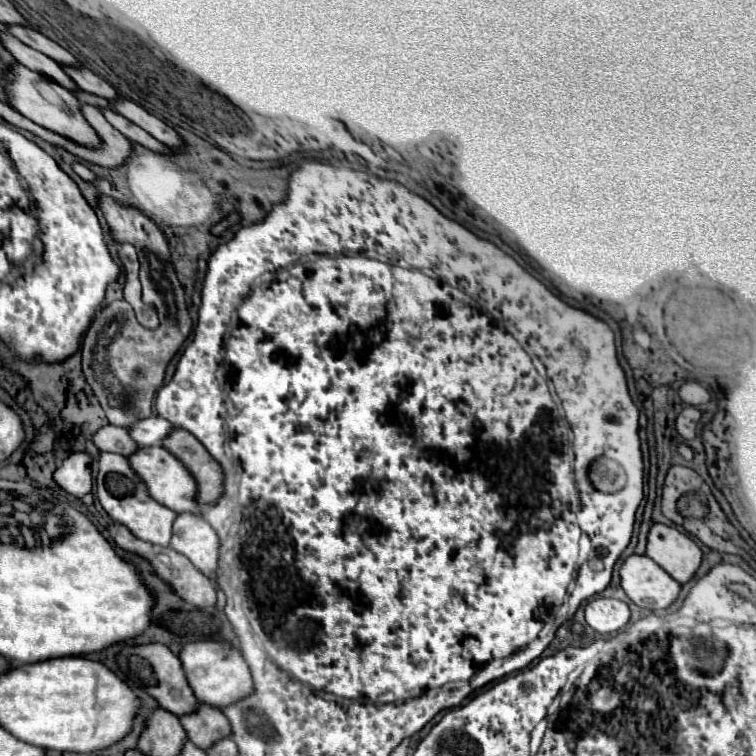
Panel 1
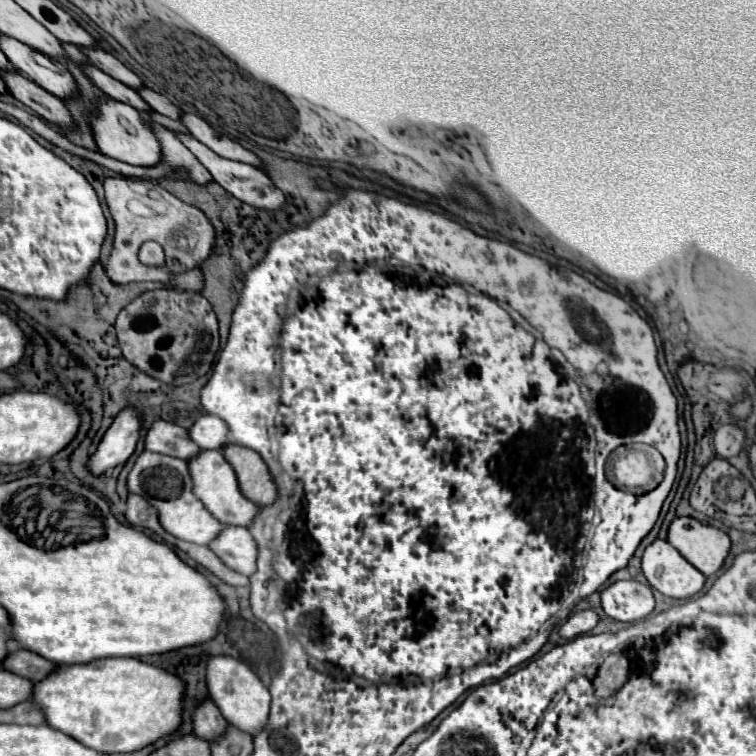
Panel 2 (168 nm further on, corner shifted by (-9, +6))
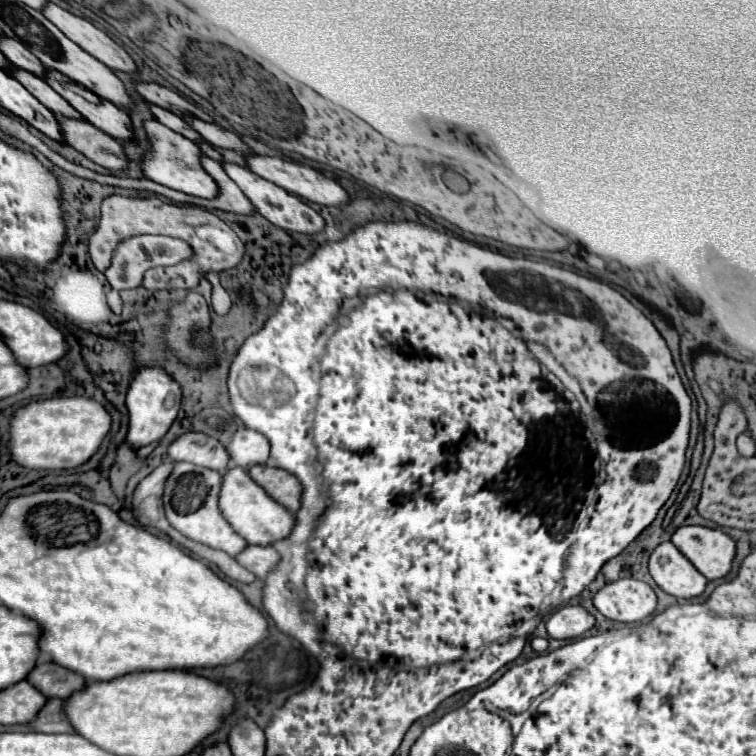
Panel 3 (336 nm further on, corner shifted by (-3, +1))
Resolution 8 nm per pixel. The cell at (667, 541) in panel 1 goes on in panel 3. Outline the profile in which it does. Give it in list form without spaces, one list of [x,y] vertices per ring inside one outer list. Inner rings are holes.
[[[681,526],[671,542],[707,580],[717,580],[729,574],[735,558],[735,542],[725,532],[705,526]]]

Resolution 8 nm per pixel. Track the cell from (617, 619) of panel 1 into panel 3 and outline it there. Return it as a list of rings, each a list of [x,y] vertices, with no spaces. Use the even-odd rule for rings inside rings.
[[[621,578],[605,584],[593,598],[595,608],[617,622],[641,622],[655,612],[657,596],[653,588],[635,578]]]

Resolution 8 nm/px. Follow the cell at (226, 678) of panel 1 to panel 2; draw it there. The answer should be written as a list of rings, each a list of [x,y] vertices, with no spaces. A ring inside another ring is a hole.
[[[213,655],[207,661],[205,667],[205,679],[207,679],[207,689],[227,723],[255,735],[261,727],[267,723],[269,715],[269,687],[259,679],[259,675],[241,659],[231,657],[231,655]]]

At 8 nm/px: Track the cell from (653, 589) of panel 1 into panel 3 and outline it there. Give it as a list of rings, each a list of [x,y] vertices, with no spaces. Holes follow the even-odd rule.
[[[661,542],[651,558],[649,572],[653,580],[675,598],[695,598],[703,594],[707,578],[673,546],[673,542]]]

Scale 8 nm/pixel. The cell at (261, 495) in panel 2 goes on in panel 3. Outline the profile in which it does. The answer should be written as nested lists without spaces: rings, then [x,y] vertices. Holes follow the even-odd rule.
[[[255,466],[251,468],[249,474],[253,476],[253,480],[259,482],[259,486],[263,486],[269,492],[269,496],[285,504],[287,510],[297,512],[301,508],[303,486],[287,470],[275,468],[275,466]]]

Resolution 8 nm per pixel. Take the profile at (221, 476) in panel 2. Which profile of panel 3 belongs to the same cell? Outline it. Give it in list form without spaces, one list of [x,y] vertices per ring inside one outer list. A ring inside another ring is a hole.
[[[233,466],[233,470],[225,472],[225,482],[219,498],[221,512],[229,520],[229,524],[249,542],[257,546],[271,546],[277,540],[285,540],[295,528],[295,514],[273,500],[251,476],[247,470]]]

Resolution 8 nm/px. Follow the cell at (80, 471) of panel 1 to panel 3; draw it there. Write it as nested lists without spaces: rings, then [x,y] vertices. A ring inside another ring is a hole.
[[[161,366],[139,368],[135,378],[131,380],[131,386],[127,392],[127,408],[129,408],[127,442],[131,446],[133,444],[147,446],[155,440],[161,440],[181,410],[181,398],[183,398],[183,390],[181,390],[179,382],[175,382],[171,378],[171,374],[165,372],[165,368],[161,368]]]

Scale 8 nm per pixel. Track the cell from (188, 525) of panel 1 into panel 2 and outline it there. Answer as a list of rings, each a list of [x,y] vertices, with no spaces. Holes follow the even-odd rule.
[[[223,525],[219,535],[209,543],[209,549],[235,573],[251,575],[255,571],[257,547],[245,527]]]

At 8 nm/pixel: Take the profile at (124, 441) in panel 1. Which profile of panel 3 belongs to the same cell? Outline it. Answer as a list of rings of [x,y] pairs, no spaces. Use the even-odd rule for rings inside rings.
[[[187,432],[169,446],[169,456],[175,462],[193,462],[217,472],[227,472],[231,466],[231,456],[223,442],[201,434]]]

